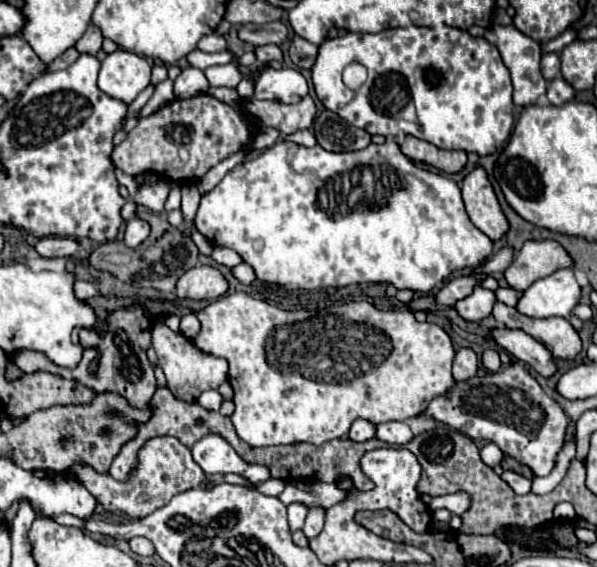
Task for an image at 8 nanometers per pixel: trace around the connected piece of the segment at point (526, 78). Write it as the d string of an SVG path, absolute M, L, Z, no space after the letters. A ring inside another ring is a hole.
M494 25L494 27L486 29L484 39L498 47L506 67L512 73L514 103L516 105L532 105L532 103L536 103L536 99L546 93L546 79L540 73L540 43L536 43L528 35L520 33L516 27L502 27L502 25Z

